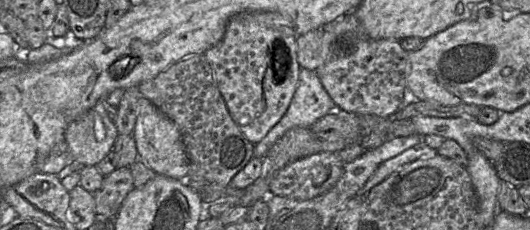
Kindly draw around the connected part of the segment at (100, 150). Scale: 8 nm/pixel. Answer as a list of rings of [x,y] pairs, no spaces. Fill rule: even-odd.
[[[100,100],[85,114],[72,121],[65,130],[66,143],[80,167],[96,166],[113,150],[118,131]]]

